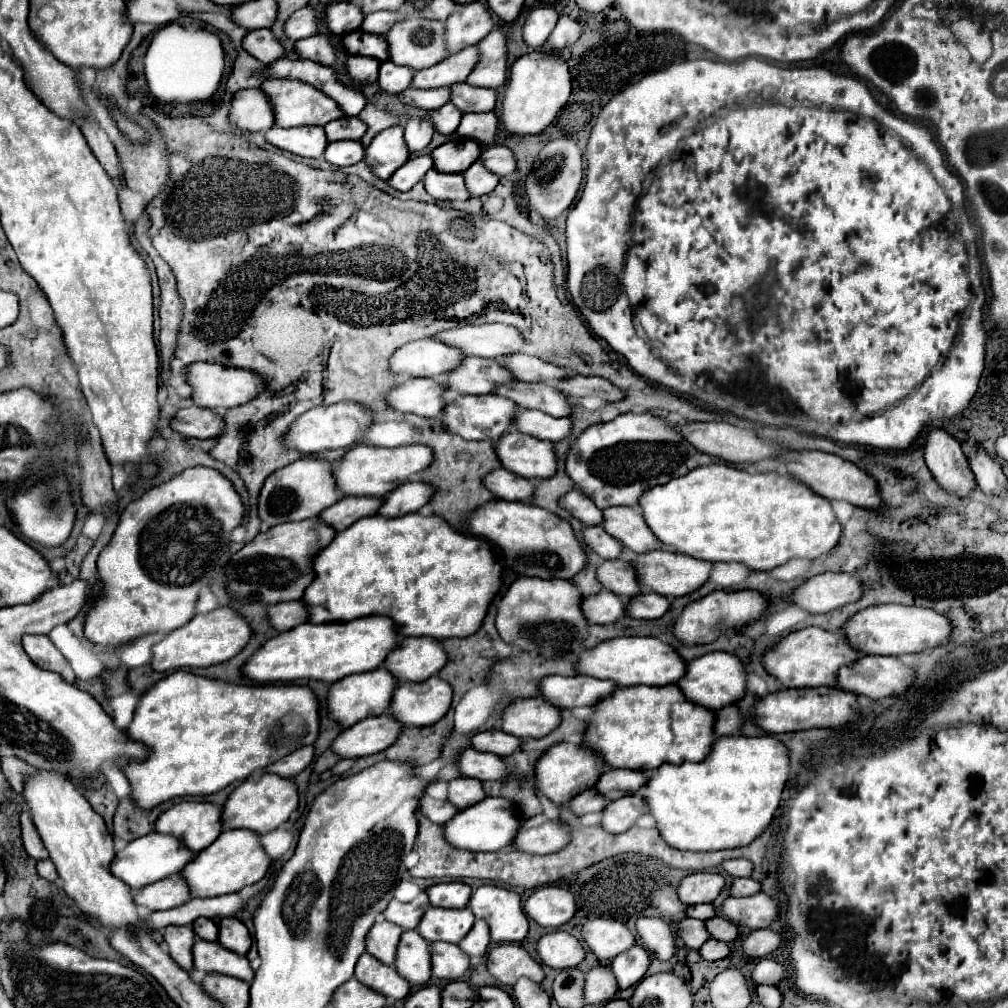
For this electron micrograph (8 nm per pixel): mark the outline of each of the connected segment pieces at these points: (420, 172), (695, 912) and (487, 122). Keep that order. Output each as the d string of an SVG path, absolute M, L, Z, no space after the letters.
M426 154L426 156L414 156L414 158L410 158L400 170L396 170L396 172L392 174L392 178L388 180L388 184L390 184L392 188L400 190L400 192L406 192L406 190L410 190L414 184L418 184L432 166L434 166L432 156L428 156L428 154Z
M696 904L688 906L688 916L698 918L698 920L710 920L716 914L716 908L712 904Z
M494 112L484 114L464 114L456 134L464 138L472 138L482 146L490 148L498 142L498 118Z

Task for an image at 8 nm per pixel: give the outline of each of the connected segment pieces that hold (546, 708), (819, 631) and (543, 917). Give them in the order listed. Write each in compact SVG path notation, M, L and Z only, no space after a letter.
M542 696L518 698L502 714L502 730L518 738L544 738L560 722L560 710Z
M804 628L782 638L772 650L764 654L764 668L778 678L784 688L818 688L818 686L836 686L838 670L842 664L852 666L864 654L850 646L842 630L828 632L824 628Z
M544 886L530 894L530 898L524 902L524 910L540 926L558 928L574 916L576 906L574 896L566 888Z

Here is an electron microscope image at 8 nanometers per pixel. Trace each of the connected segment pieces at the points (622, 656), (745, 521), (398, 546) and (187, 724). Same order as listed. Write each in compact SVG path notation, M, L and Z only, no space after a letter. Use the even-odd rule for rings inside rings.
M626 636L622 640L606 640L606 644L598 644L592 650L586 650L580 656L578 672L594 678L608 678L618 686L666 686L676 684L686 674L686 660L666 642L658 638L638 638Z
M728 464L700 466L686 476L674 478L664 486L652 488L650 492L646 492L646 496L642 496L640 506L648 528L656 534L660 542L700 560L744 562L752 570L772 570L786 564L790 558L814 560L830 552L838 544L842 532L830 502L812 492L806 484L782 472L750 474Z
M410 512L410 514L398 516L398 518L386 518L386 516L378 514L378 516L366 516L358 522L354 522L350 528L336 534L336 538L332 540L330 546L326 546L322 552L318 552L318 560L314 560L314 570L316 570L316 580L314 580L314 584L310 584L310 588L306 590L306 596L304 596L306 604L310 604L310 612L314 612L312 622L322 624L340 622L340 620L354 620L370 615L388 616L388 618L396 620L396 631L401 637L430 636L430 638L436 638L436 640L446 640L450 636L472 636L482 626L482 620L486 618L488 606L492 604L494 596L502 588L502 568L500 568L488 540L468 536L468 534L460 534L446 520L442 520L442 516L436 516L436 514L424 516L420 512Z
M178 670L142 694L134 712L134 720L128 726L128 736L148 744L152 754L140 764L126 764L124 772L132 784L132 798L142 808L154 808L176 796L206 796L224 790L228 784L246 780L252 772L264 770L268 764L272 764L280 754L280 746L286 748L280 754L284 756L300 746L314 744L318 734L318 700L308 686L246 686ZM296 714L302 718L302 732L296 732ZM272 738L278 740L276 746Z

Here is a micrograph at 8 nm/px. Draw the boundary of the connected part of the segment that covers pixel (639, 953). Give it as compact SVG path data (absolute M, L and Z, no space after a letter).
M634 944L630 950L622 952L612 960L612 970L616 974L620 988L630 988L638 984L644 978L648 966L650 966L650 954L640 944Z

